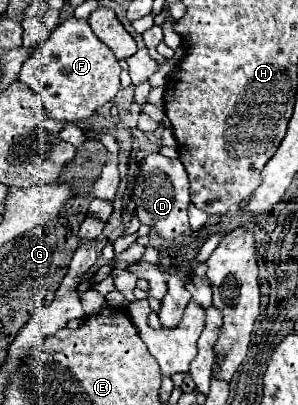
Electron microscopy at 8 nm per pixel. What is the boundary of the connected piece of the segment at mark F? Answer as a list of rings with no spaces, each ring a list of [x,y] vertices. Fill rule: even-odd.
[[[71,17],[57,25],[49,39],[27,59],[21,67],[19,81],[27,83],[37,95],[41,95],[41,101],[53,119],[75,123],[89,119],[101,105],[115,97],[119,91],[119,75],[119,61],[109,47],[99,41],[85,19]]]

